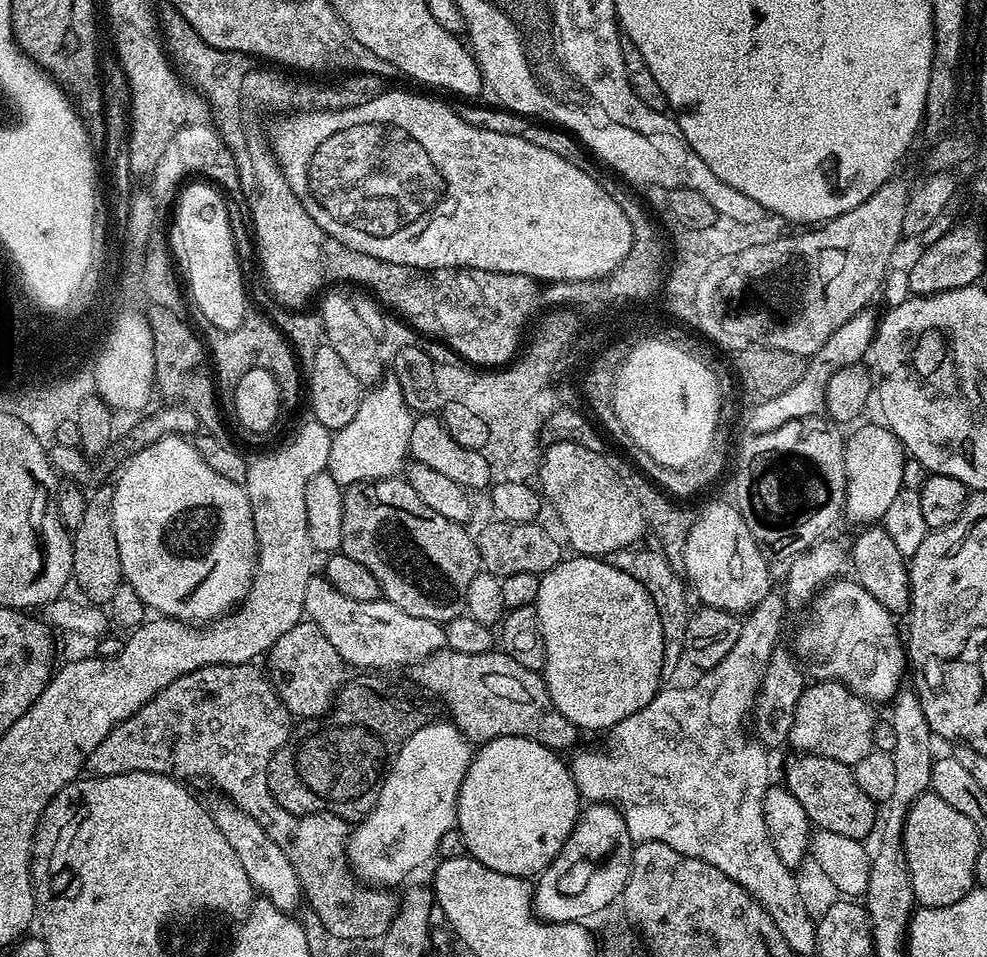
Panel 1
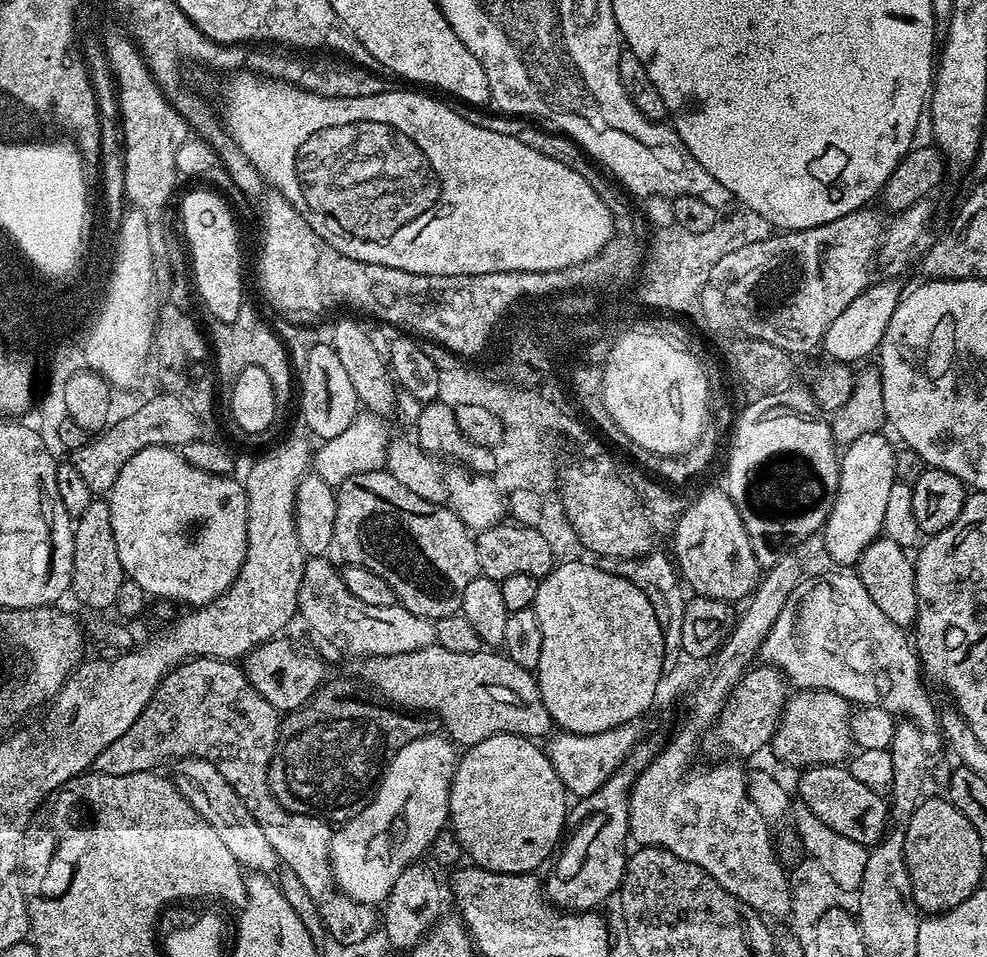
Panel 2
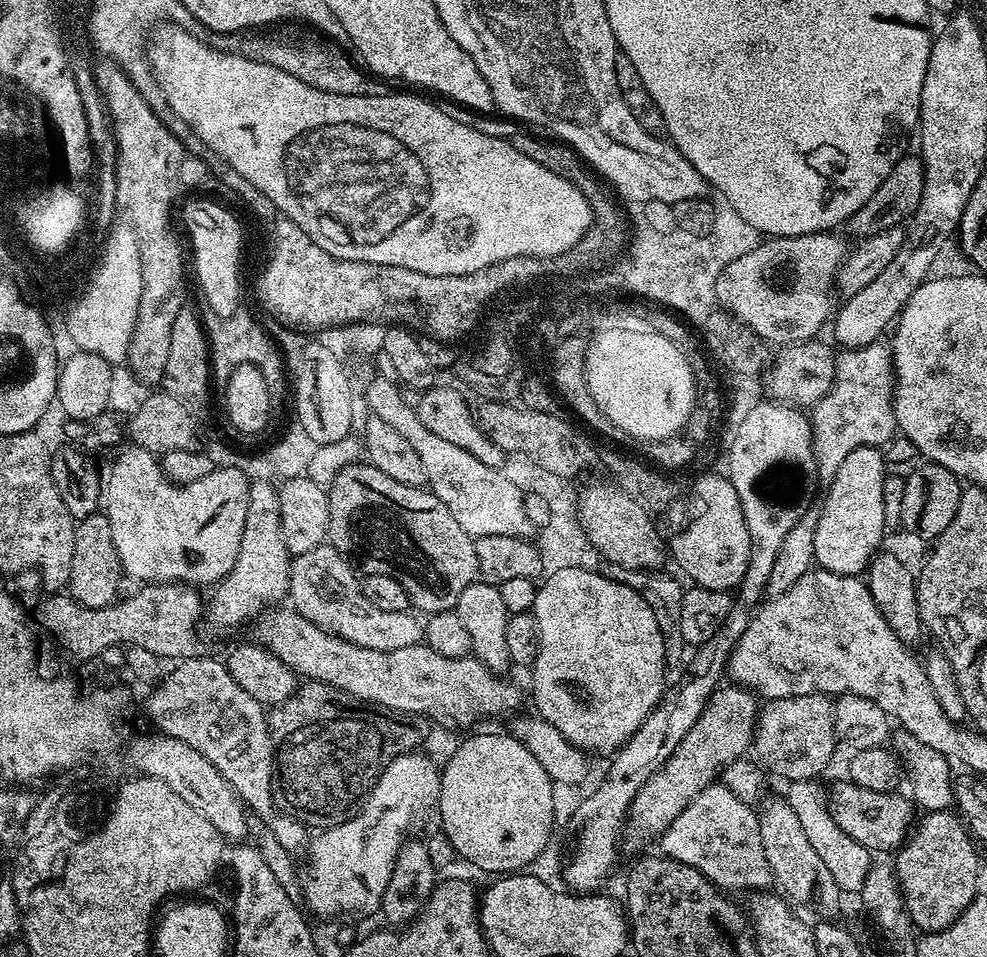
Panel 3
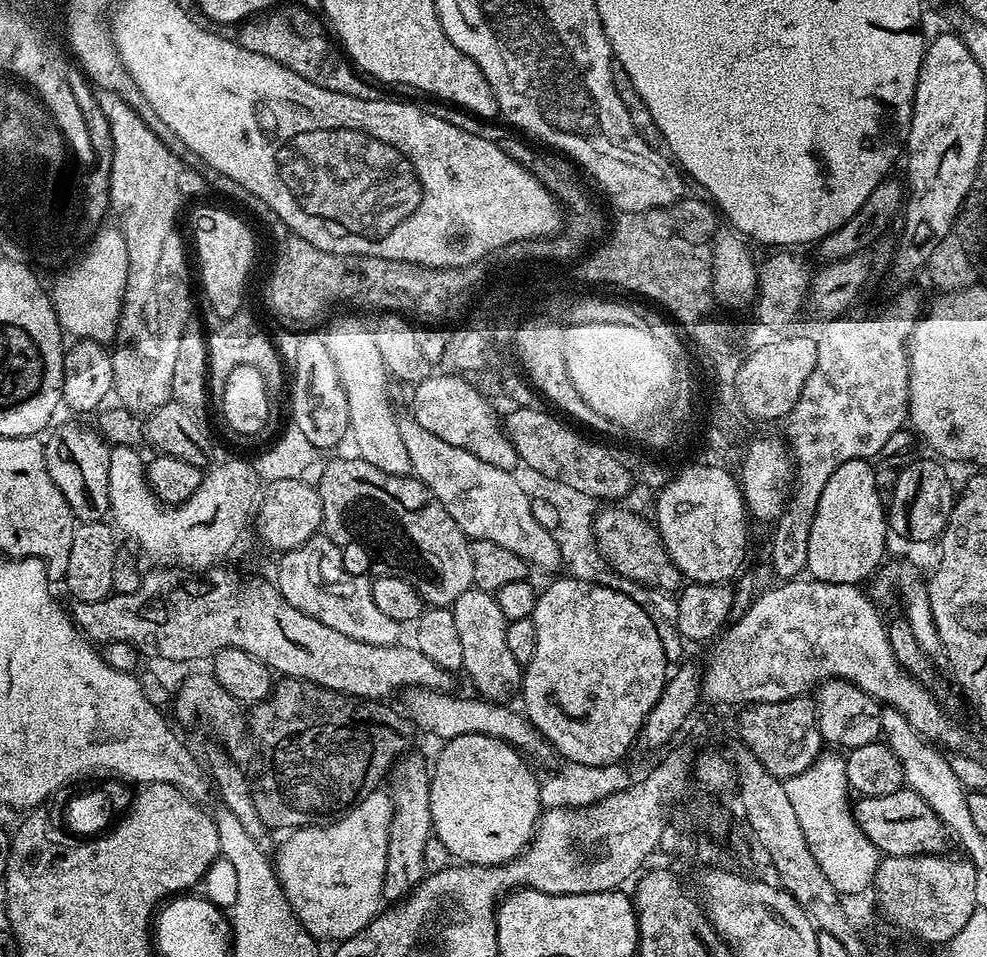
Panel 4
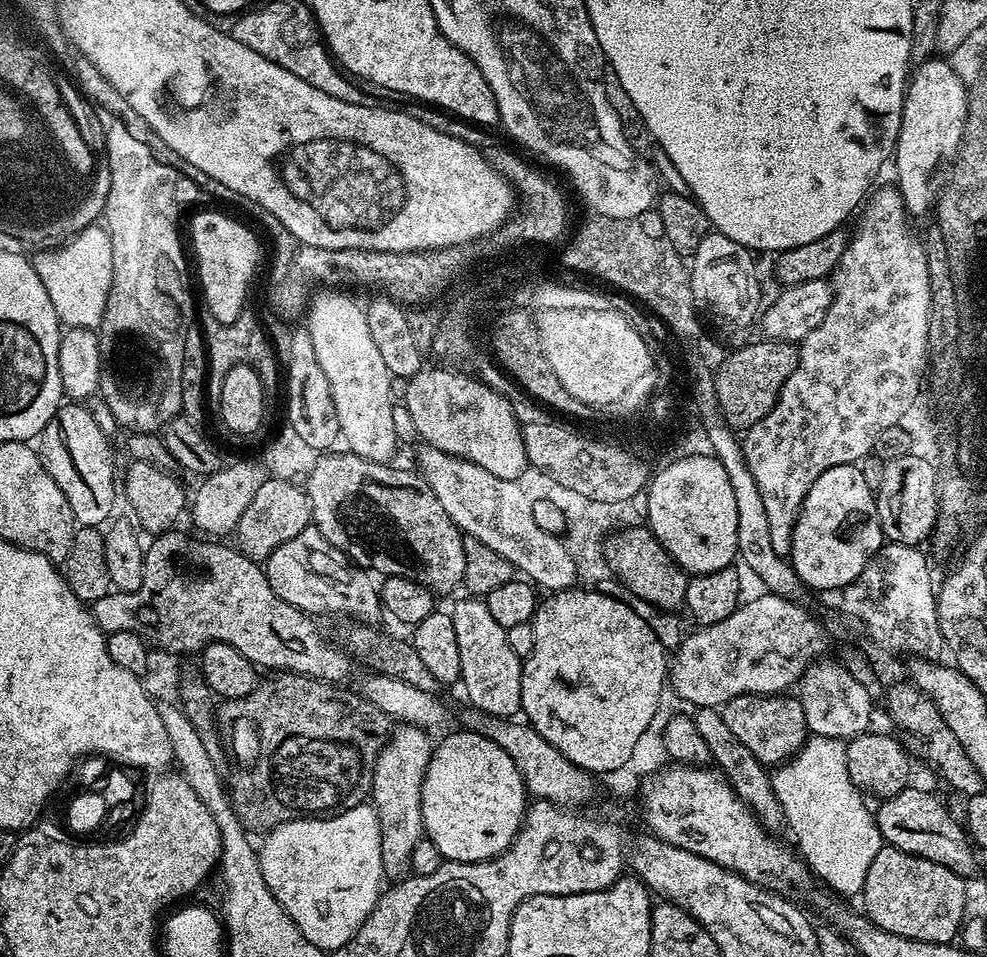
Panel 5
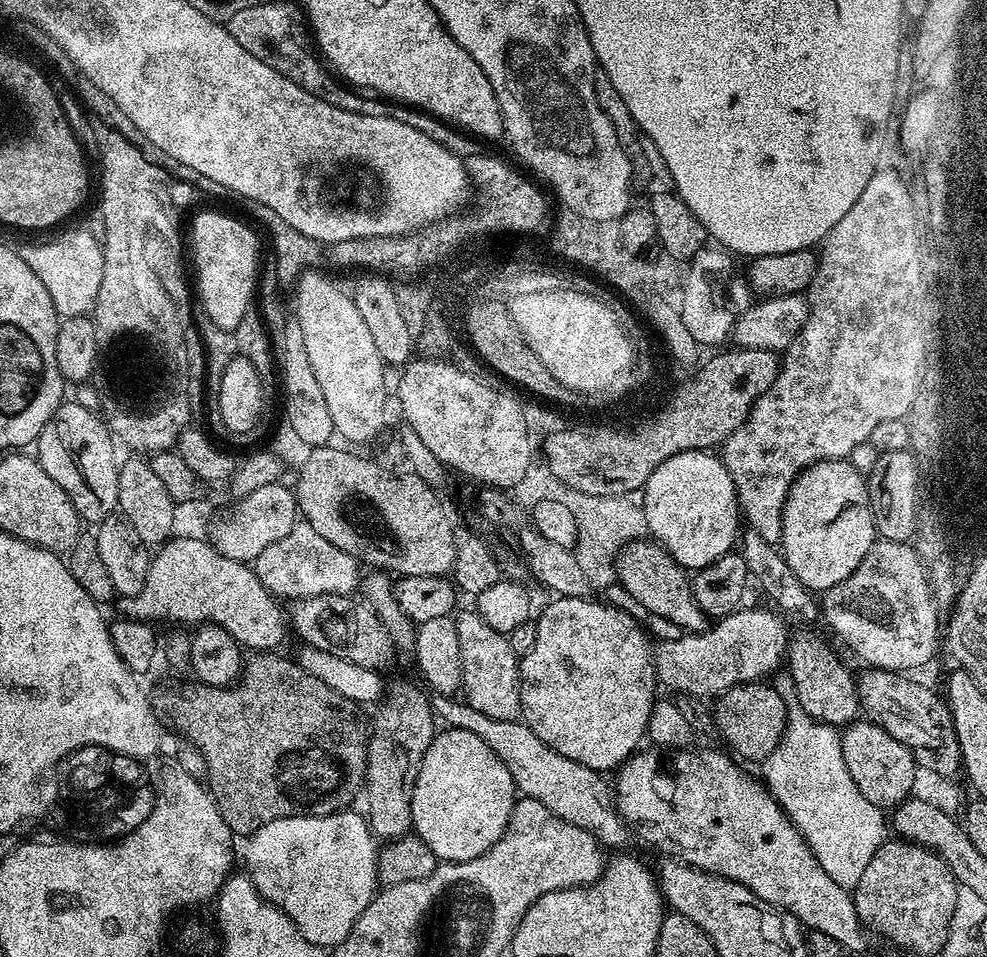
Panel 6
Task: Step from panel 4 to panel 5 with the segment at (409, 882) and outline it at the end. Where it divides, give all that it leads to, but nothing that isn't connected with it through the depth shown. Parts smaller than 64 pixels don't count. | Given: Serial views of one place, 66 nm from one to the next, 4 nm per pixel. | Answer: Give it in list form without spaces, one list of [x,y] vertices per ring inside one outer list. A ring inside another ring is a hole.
[[[396,730],[388,738],[374,766],[374,782],[370,803],[376,809],[380,833],[382,834],[382,870],[388,882],[399,882],[412,872],[412,855],[420,840],[425,839],[424,823],[422,822],[422,782],[426,778],[426,766],[430,766],[433,737],[419,730]]]

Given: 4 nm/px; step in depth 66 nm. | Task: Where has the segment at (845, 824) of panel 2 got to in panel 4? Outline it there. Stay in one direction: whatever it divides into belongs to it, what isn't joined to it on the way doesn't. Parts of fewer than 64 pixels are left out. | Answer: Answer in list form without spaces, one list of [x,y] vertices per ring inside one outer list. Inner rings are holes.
[[[902,787],[892,794],[857,799],[853,805],[853,816],[859,828],[883,855],[939,855],[947,849],[947,827],[924,799],[910,787]]]

